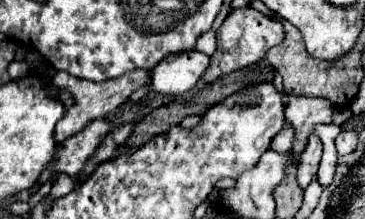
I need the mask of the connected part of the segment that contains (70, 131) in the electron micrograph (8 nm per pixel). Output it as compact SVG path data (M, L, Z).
M58 71L56 77L52 79L52 83L58 89L64 89L64 91L68 91L74 97L74 105L70 109L66 109L64 117L56 123L56 129L54 129L54 141L56 141L56 145L60 145L68 137L72 137L78 131L82 131L94 119L108 117L110 113L114 113L114 109L120 107L136 89L140 89L140 87L150 83L150 75L148 75L148 71L132 71L128 75L122 75L120 79L108 79L108 83L88 83L84 79L76 79L76 77L72 77L72 75L64 73L64 71Z

